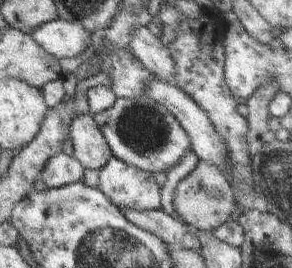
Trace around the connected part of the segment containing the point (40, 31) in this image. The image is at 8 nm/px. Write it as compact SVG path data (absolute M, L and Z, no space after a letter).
M57 19L33 30L33 39L57 59L77 57L89 47L90 34L76 21L68 22Z

